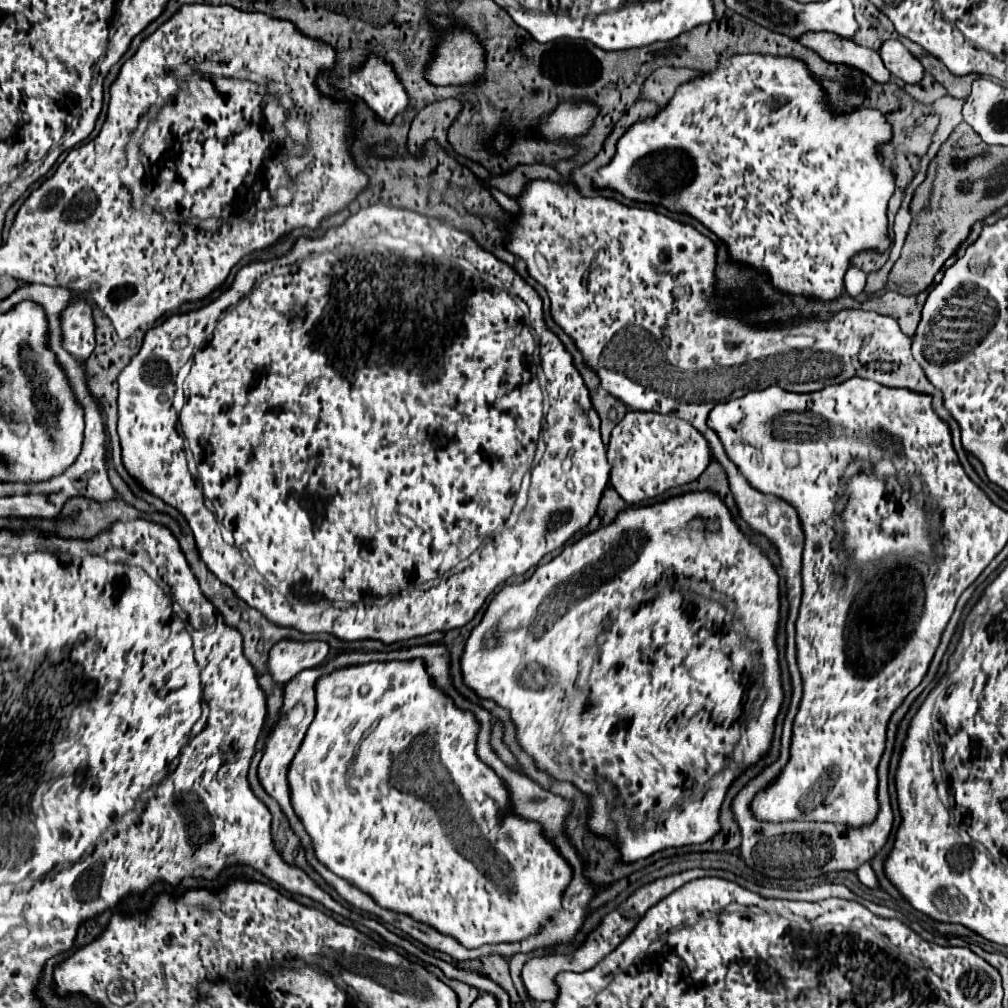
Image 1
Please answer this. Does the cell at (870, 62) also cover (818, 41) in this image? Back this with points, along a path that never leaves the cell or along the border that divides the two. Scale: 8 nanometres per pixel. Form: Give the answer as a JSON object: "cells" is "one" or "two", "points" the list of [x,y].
{"cells":"one","points":[[844,55]]}

